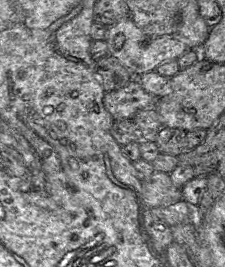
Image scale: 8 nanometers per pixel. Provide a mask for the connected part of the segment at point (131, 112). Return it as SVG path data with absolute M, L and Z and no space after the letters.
M137 79L124 87L104 93L103 104L114 121L131 120L137 112L155 109L158 99L147 93Z

